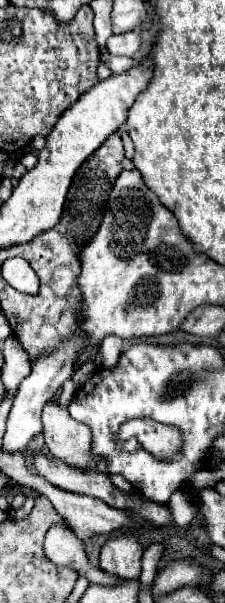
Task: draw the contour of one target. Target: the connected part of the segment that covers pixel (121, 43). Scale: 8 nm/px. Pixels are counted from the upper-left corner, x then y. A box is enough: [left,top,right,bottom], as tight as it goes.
[108,31,140,57]

